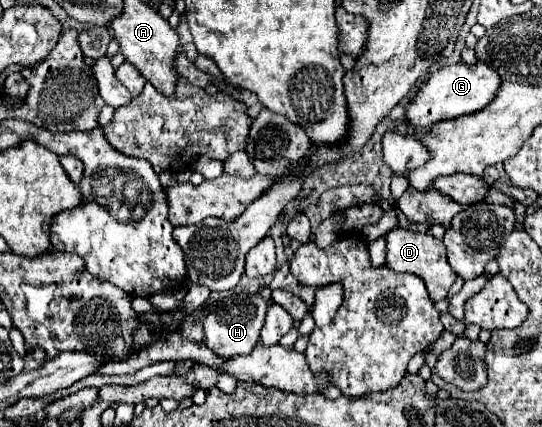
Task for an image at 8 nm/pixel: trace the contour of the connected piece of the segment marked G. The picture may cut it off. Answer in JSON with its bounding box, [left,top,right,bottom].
[407,61,501,127]

